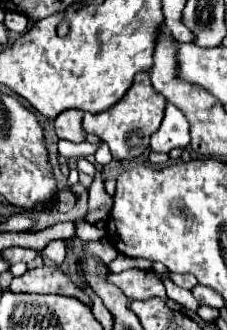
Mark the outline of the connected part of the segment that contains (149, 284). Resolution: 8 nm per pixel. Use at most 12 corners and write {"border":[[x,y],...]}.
{"border":[[137,268],[109,274],[129,300],[165,298],[165,286]]}

